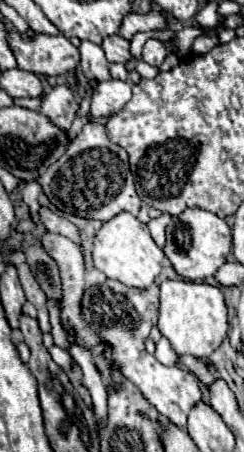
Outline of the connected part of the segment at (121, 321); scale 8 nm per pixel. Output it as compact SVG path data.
M105 280L103 284L87 286L83 300L81 300L81 314L85 324L107 344L113 352L113 364L119 372L133 382L141 394L173 424L185 428L187 426L187 412L201 400L201 390L197 378L189 370L181 370L179 366L163 366L143 348L157 314L159 314L159 298L147 290L127 288L121 282Z

